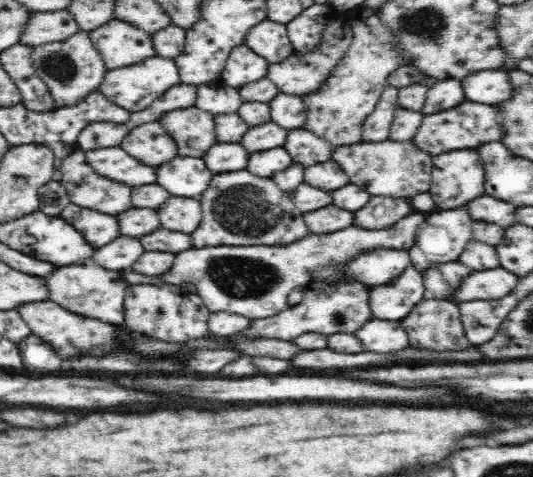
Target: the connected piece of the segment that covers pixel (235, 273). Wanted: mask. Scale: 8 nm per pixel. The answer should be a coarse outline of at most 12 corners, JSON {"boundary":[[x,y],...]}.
{"boundary":[[423,213],[273,246],[177,254],[127,286],[195,284],[210,312],[275,316],[319,266],[409,250]]}

